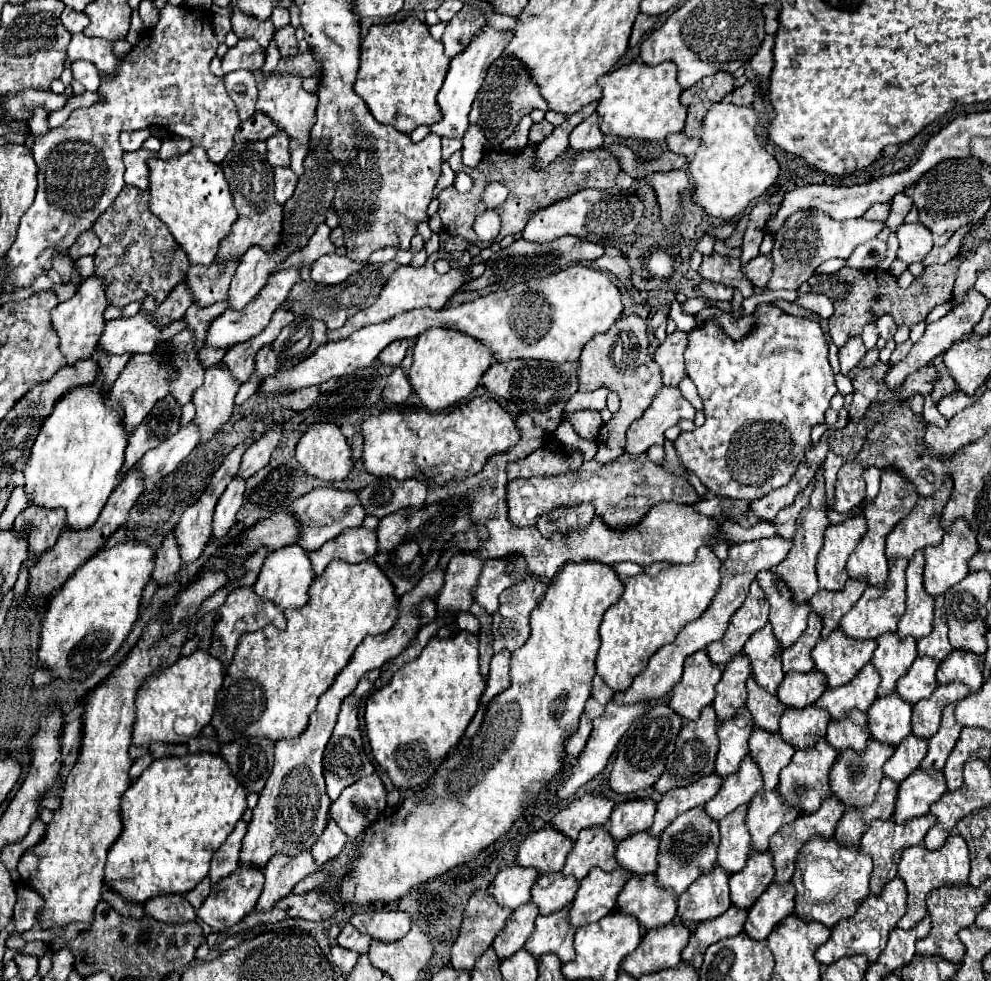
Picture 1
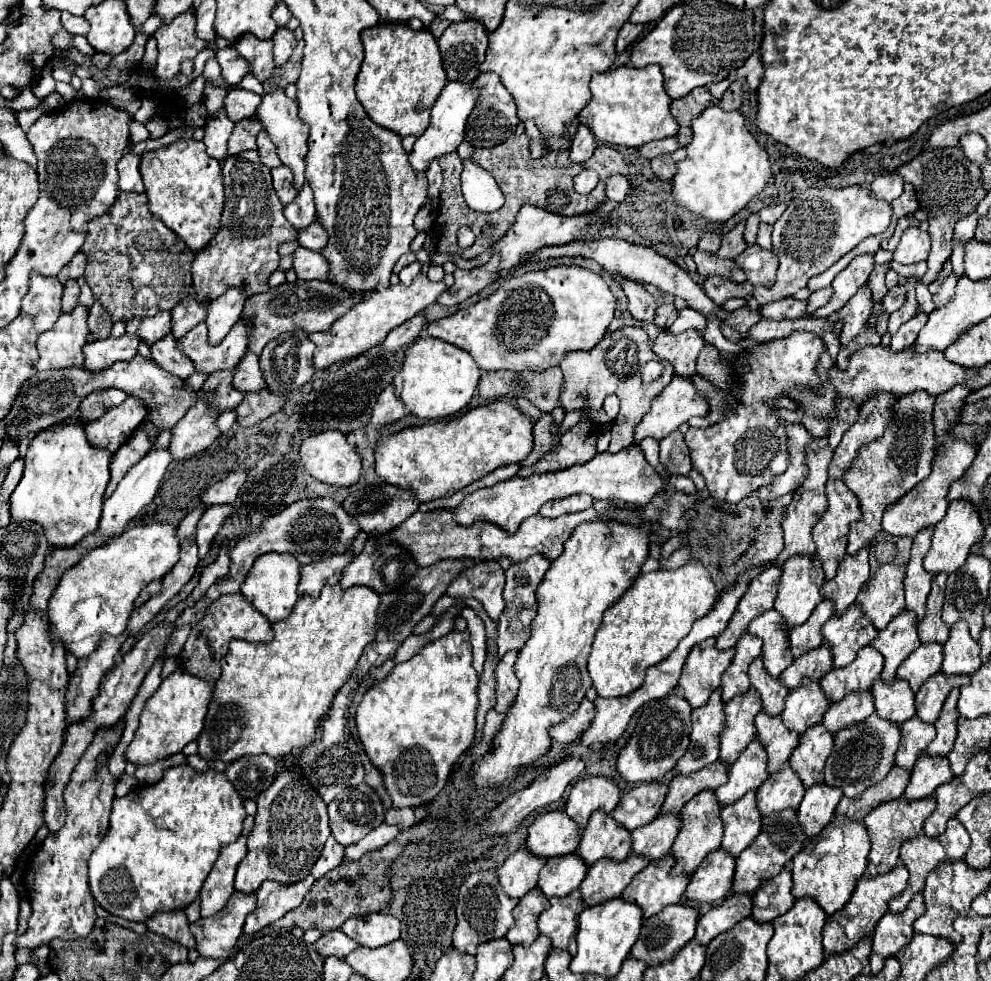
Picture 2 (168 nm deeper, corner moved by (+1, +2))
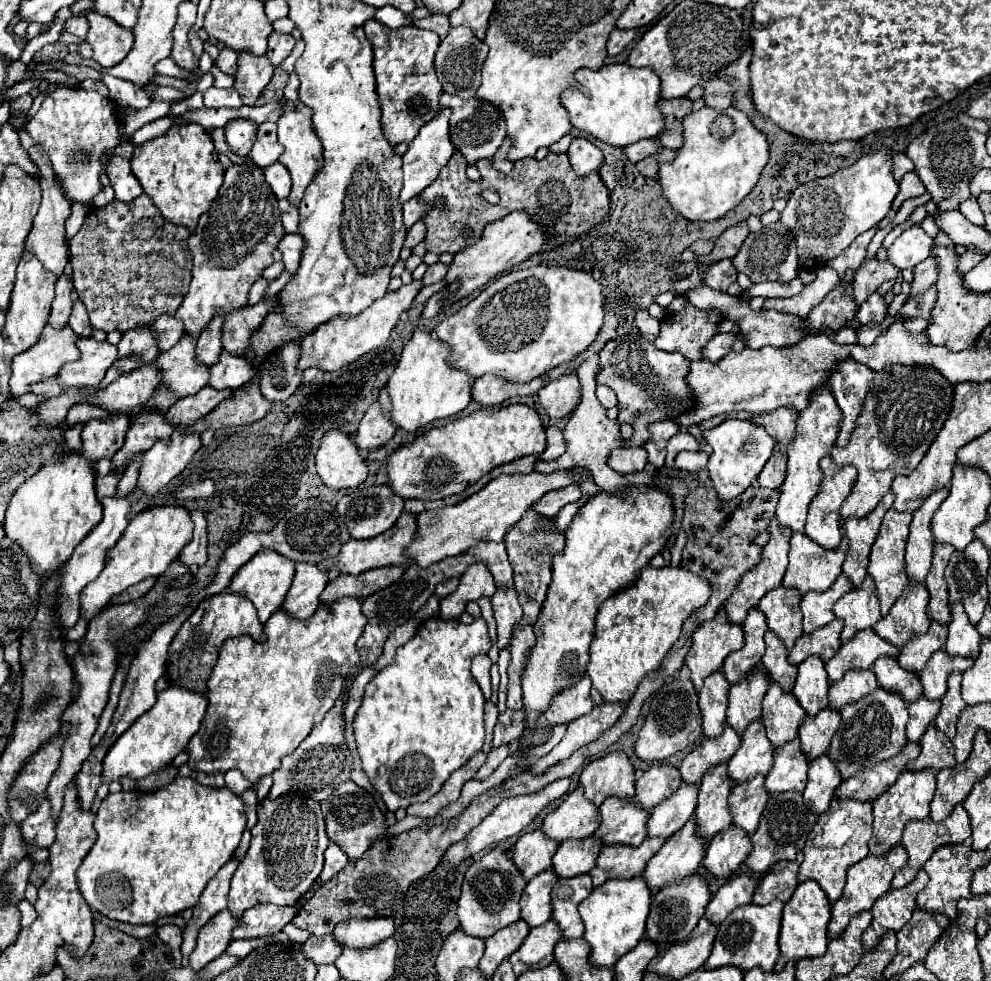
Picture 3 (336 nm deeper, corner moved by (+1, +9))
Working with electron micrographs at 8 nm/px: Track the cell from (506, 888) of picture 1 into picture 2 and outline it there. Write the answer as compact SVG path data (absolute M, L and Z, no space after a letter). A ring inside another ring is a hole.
M525 848L511 854L501 868L497 868L499 882L511 898L521 898L537 886L537 876L545 866L545 858L529 854Z

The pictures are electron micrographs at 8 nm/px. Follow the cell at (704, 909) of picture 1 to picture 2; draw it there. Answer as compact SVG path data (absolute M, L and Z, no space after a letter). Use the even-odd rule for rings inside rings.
M723 848L709 854L703 864L695 870L685 890L689 902L695 904L717 904L731 892L731 880L735 872L735 858L725 854Z

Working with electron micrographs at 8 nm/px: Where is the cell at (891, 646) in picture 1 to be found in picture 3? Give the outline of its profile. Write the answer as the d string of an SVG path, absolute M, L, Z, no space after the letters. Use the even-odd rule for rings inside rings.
M925 583L907 585L899 595L897 603L893 605L893 609L889 611L889 615L881 617L877 625L873 625L873 631L885 641L903 649L915 633L917 635L927 633L931 625L927 605L929 605L929 591L925 589Z

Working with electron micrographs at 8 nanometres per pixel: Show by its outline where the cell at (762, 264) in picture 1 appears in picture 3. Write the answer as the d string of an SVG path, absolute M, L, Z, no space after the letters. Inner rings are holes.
M781 221L767 225L765 229L757 233L749 233L745 239L741 251L733 257L733 263L737 271L745 273L753 283L763 283L763 281L791 281L797 277L797 245L793 241L793 235Z

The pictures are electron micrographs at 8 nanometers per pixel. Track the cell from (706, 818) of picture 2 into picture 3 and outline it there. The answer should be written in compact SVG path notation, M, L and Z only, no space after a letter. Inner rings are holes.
M727 763L713 765L701 779L699 805L695 809L697 833L705 839L717 835L721 829L731 827L733 817L729 813L729 793L733 789L733 779L727 775Z

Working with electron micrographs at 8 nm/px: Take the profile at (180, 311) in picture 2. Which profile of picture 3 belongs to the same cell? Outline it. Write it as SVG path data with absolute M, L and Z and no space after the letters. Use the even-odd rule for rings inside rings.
M161 315L157 321L151 325L153 333L157 333L157 347L161 351L171 349L181 337L183 337L183 323L175 319L173 315Z

